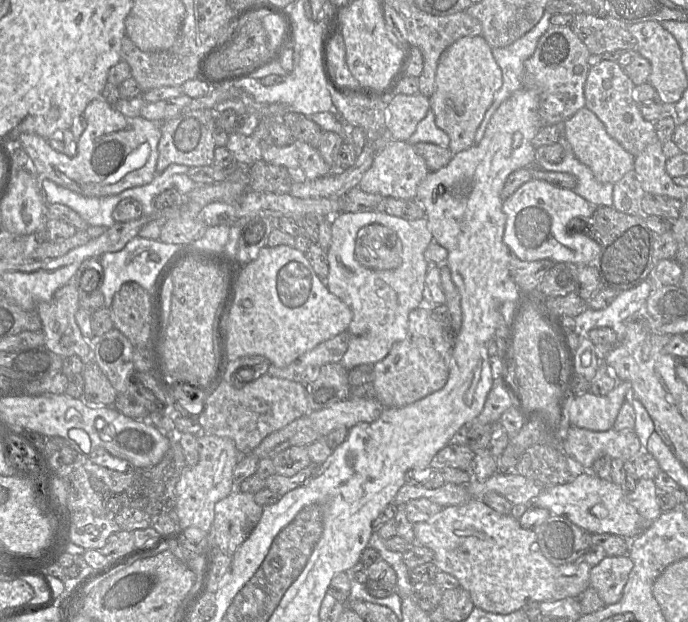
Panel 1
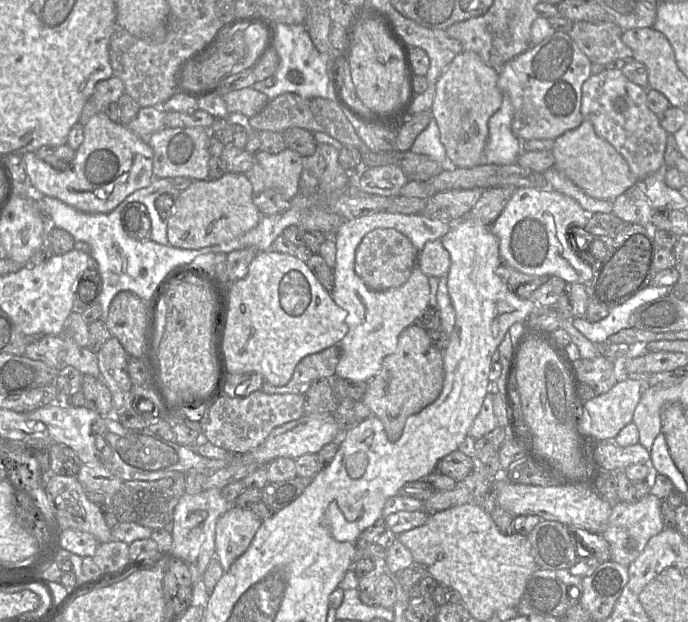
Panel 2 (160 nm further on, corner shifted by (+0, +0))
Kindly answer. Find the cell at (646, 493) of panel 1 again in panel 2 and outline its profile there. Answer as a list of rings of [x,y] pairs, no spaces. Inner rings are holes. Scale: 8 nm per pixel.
[[[649,493],[636,502],[620,501],[613,506],[602,536],[609,543],[611,561],[629,567],[643,552],[649,540],[664,529],[665,526],[661,518],[661,500]]]

